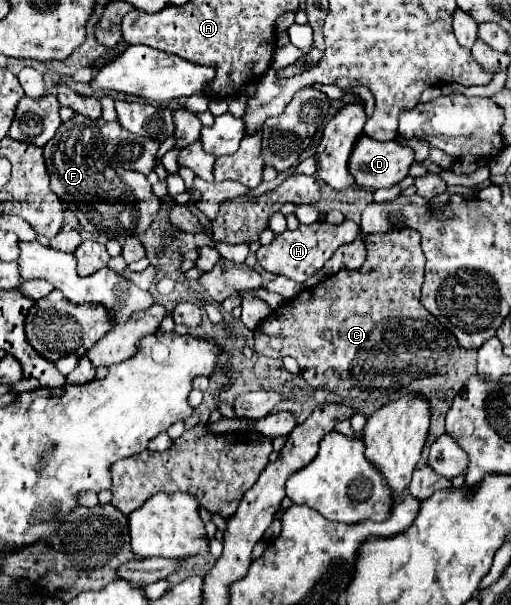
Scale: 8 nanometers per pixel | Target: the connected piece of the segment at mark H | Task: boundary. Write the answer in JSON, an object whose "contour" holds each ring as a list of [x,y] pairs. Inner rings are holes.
{"contour":[[[327,221],[299,225],[295,231],[287,229],[285,233],[275,235],[269,245],[261,245],[257,251],[257,261],[269,273],[285,275],[297,283],[303,283],[333,257],[337,247],[341,247],[345,243],[353,243],[359,233],[361,233],[361,227],[353,221],[343,221],[341,225],[331,225]]]}

